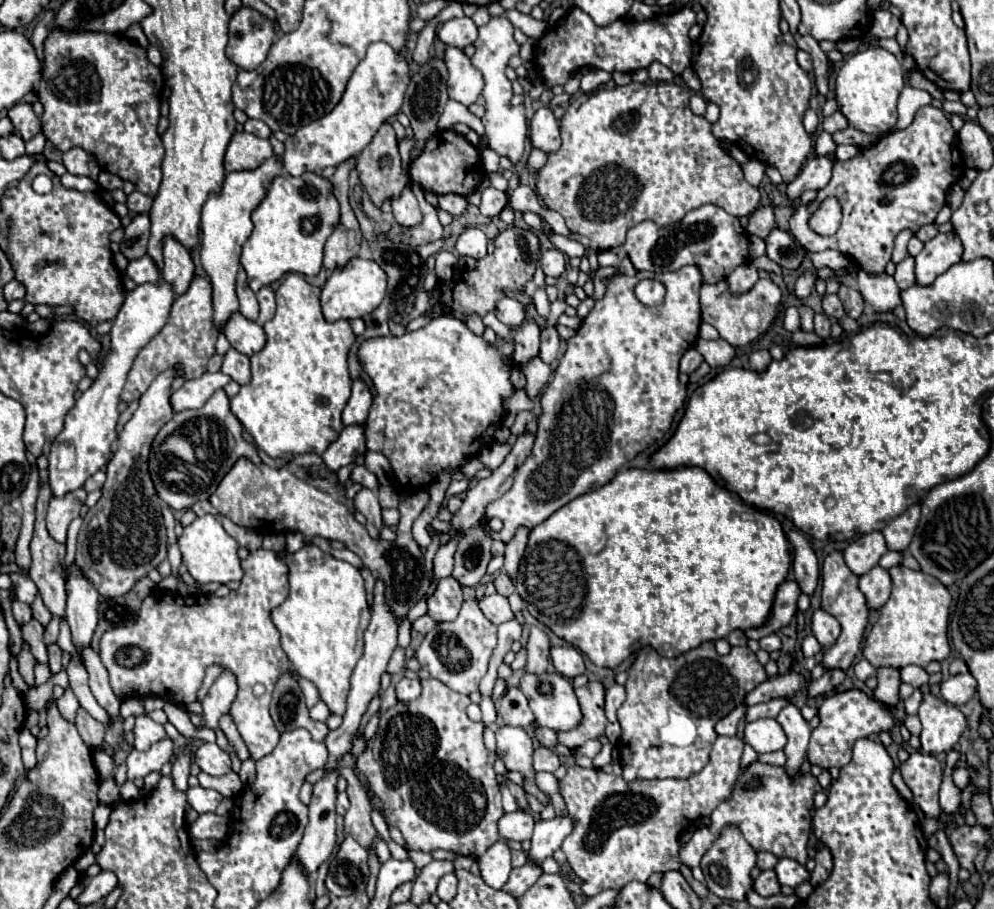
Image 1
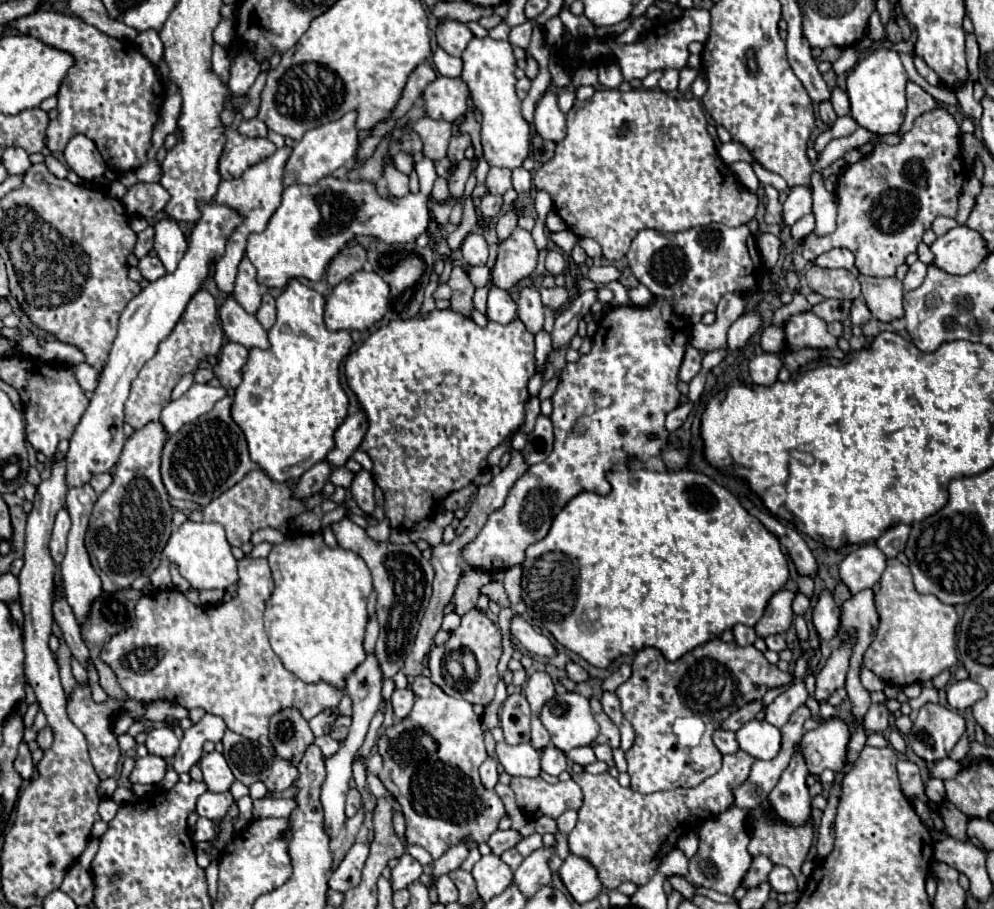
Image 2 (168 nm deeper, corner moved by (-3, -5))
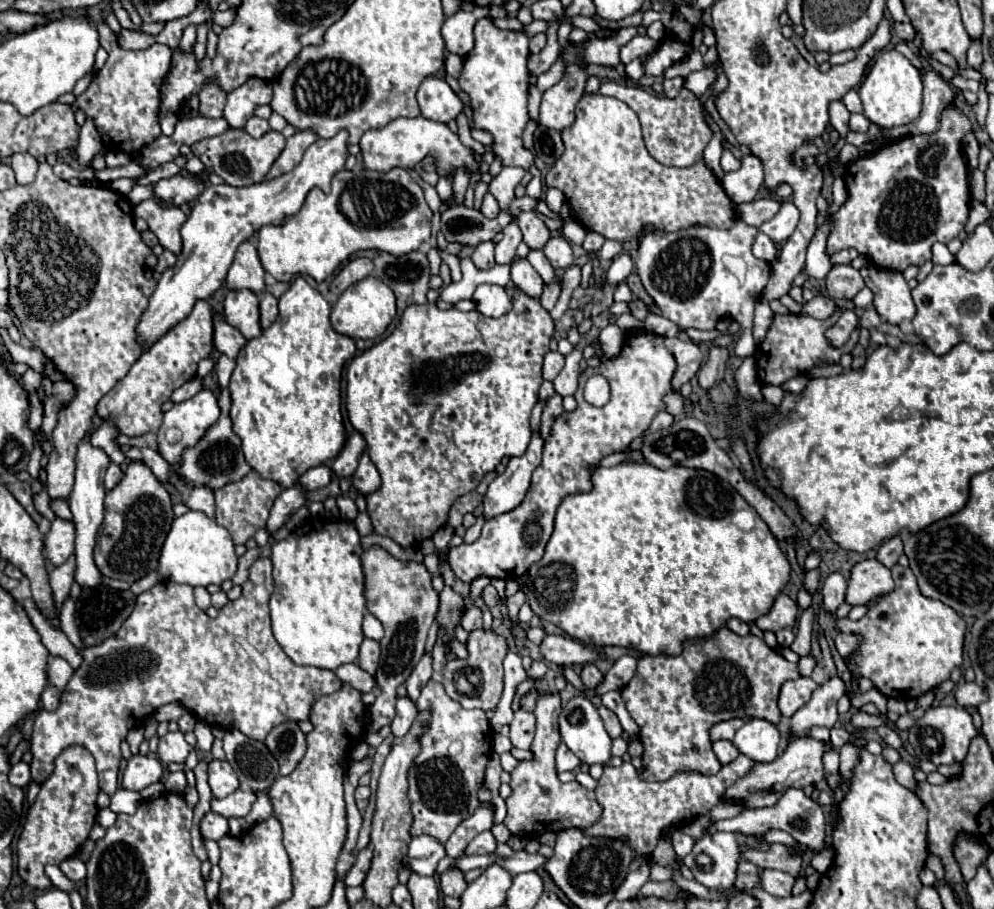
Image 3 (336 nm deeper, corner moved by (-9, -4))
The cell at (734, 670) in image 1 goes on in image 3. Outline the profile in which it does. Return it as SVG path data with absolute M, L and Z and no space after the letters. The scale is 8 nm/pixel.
M722 627L712 637L702 641L688 641L686 649L678 657L670 655L644 655L638 659L638 669L632 681L621 690L628 713L640 727L640 741L644 745L642 765L644 771L640 773L642 781L668 781L676 773L702 773L702 775L716 775L722 769L722 763L712 751L710 741L710 727L734 719L734 717L760 717L770 723L780 721L778 711L778 693L782 683L790 679L798 679L796 663L788 663L778 651L770 649L762 639L754 635L740 637L730 629Z

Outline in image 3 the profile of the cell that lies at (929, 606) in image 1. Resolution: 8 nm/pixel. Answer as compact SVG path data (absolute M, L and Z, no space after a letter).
M894 565L892 567L894 577L894 591L890 591L878 605L874 605L860 621L850 623L850 619L838 619L836 629L838 631L858 631L864 641L858 649L858 655L854 657L854 671L858 677L868 677L874 681L876 689L894 699L908 701L910 697L920 697L926 691L932 691L936 685L946 681L950 677L950 671L962 665L962 647L964 647L964 635L966 635L966 623L964 619L950 609L946 603L938 599L924 597L918 589L916 577L910 571L910 567Z

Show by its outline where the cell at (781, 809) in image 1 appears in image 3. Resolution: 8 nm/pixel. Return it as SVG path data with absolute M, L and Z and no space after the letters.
M772 843L768 849L748 849L742 853L742 859L758 865L760 869L780 869L790 873L792 877L800 877L802 869L802 845L786 847L782 843Z

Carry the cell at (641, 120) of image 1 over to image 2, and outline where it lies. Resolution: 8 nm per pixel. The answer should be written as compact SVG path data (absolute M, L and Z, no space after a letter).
M660 88L628 92L598 90L586 102L576 100L566 120L568 134L558 142L554 158L536 170L534 186L552 196L554 210L568 230L578 238L586 236L602 246L604 258L620 260L628 252L632 236L644 228L670 234L712 222L742 226L754 218L758 198L744 188L720 160L698 100L672 98Z

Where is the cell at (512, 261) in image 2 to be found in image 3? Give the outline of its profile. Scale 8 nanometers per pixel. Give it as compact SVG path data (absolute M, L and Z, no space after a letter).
M536 211L520 213L518 219L516 219L516 223L518 223L518 227L522 229L524 243L526 243L530 249L544 249L546 241L550 239L550 231L546 229L544 221L538 217Z

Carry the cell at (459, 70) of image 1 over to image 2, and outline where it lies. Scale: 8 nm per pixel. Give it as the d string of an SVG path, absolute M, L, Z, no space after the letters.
M436 76L424 90L424 110L432 120L454 122L466 112L466 98L470 90L462 78L444 78Z

